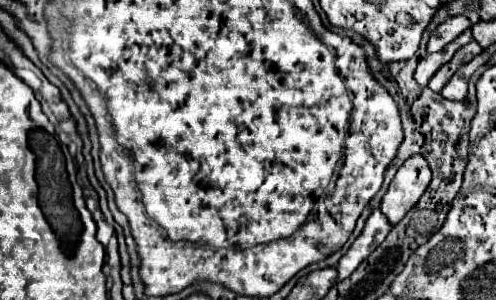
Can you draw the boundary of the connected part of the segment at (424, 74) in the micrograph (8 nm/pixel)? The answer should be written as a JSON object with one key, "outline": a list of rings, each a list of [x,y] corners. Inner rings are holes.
{"outline":[[[464,30],[454,42],[446,44],[444,50],[440,50],[440,52],[436,52],[436,54],[426,54],[426,56],[418,62],[418,68],[416,68],[416,72],[414,72],[414,80],[416,80],[420,86],[426,86],[428,80],[434,76],[434,72],[436,72],[440,66],[444,66],[448,60],[452,60],[454,52],[456,52],[458,48],[462,48],[464,44],[468,44],[470,40],[472,40],[470,30]]]}

